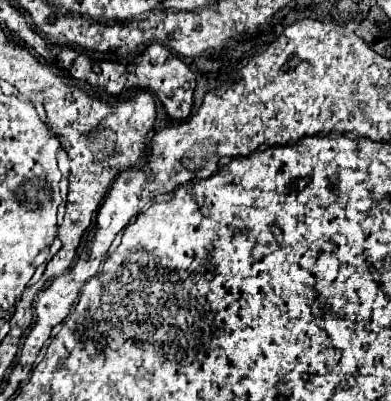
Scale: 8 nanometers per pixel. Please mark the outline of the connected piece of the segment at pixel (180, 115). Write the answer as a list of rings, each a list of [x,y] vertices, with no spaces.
[[[158,43],[150,45],[134,63],[120,65],[112,61],[102,61],[100,73],[94,69],[94,65],[90,65],[90,71],[86,73],[88,73],[86,83],[90,83],[94,89],[104,89],[110,95],[120,95],[122,89],[130,91],[132,87],[154,93],[162,101],[162,105],[166,107],[172,119],[186,119],[192,111],[192,95],[194,95],[194,85],[196,85],[194,73],[186,67],[186,63],[182,63],[176,55],[172,55],[172,51],[166,51],[166,47]]]

